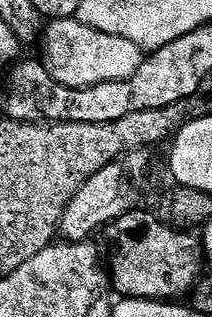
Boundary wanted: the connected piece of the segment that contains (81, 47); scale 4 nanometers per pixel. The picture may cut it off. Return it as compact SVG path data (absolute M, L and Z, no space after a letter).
M75 18L48 21L41 34L41 42L42 40L42 57L51 79L73 90L84 90L87 86L117 80L129 80L129 76L133 76L137 68L141 68L145 57L143 47L133 44L133 40L125 40L116 34L97 32Z

